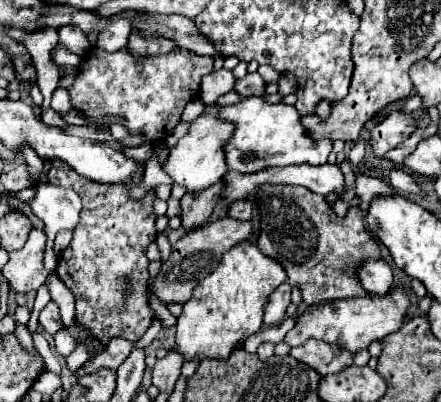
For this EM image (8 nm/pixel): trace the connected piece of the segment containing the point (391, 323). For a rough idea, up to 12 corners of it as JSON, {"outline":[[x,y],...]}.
{"outline":[[386,296],[308,306],[284,341],[356,354],[396,332],[410,302]]}

